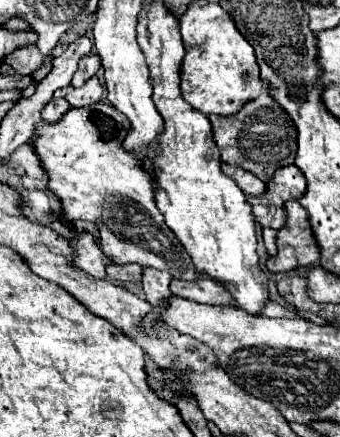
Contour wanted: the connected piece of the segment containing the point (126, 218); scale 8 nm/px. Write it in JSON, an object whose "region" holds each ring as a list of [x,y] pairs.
{"region":[[[92,104],[90,108],[72,108],[58,124],[38,124],[36,128],[36,152],[50,174],[50,190],[62,198],[66,220],[90,220],[100,226],[100,246],[116,264],[136,262],[140,266],[166,270],[178,280],[200,280],[202,276],[196,272],[186,248],[174,236],[174,232],[164,224],[164,216],[156,208],[152,178],[142,166],[142,162],[134,156],[134,152],[122,146],[124,138],[130,132],[130,122],[122,112],[118,112],[112,104]]]}

